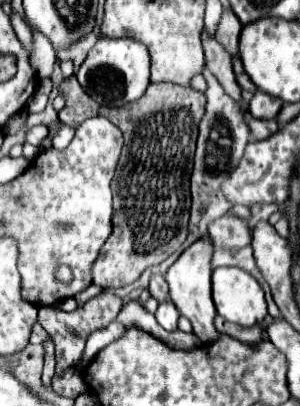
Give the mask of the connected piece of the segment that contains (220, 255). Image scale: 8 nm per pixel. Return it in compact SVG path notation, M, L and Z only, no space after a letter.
M244 247L244 249L216 249L214 251L214 259L212 259L214 267L220 265L232 265L232 267L240 267L246 273L250 273L258 283L262 283L262 275L260 271L256 271L256 263L252 257L252 247Z

